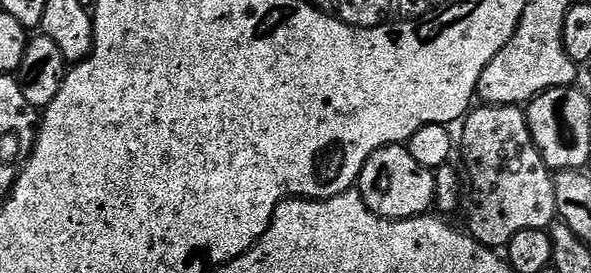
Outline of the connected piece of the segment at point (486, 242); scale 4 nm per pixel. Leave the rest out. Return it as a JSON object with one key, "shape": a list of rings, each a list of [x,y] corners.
{"shape":[[[486,104],[480,105],[478,108],[472,109],[470,113],[462,119],[461,127],[463,126],[463,142],[461,138],[461,154],[463,150],[463,166],[467,169],[467,178],[465,174],[465,182],[471,185],[471,191],[466,191],[465,206],[467,202],[467,226],[471,237],[477,239],[482,246],[488,248],[505,248],[509,244],[509,240],[513,240],[513,236],[517,236],[517,232],[525,232],[526,230],[547,230],[551,223],[556,221],[557,215],[555,209],[557,208],[557,196],[553,194],[553,184],[555,179],[553,171],[545,164],[545,160],[541,156],[541,152],[535,147],[533,136],[529,132],[529,120],[527,119],[527,112],[523,106],[489,106]]]}

